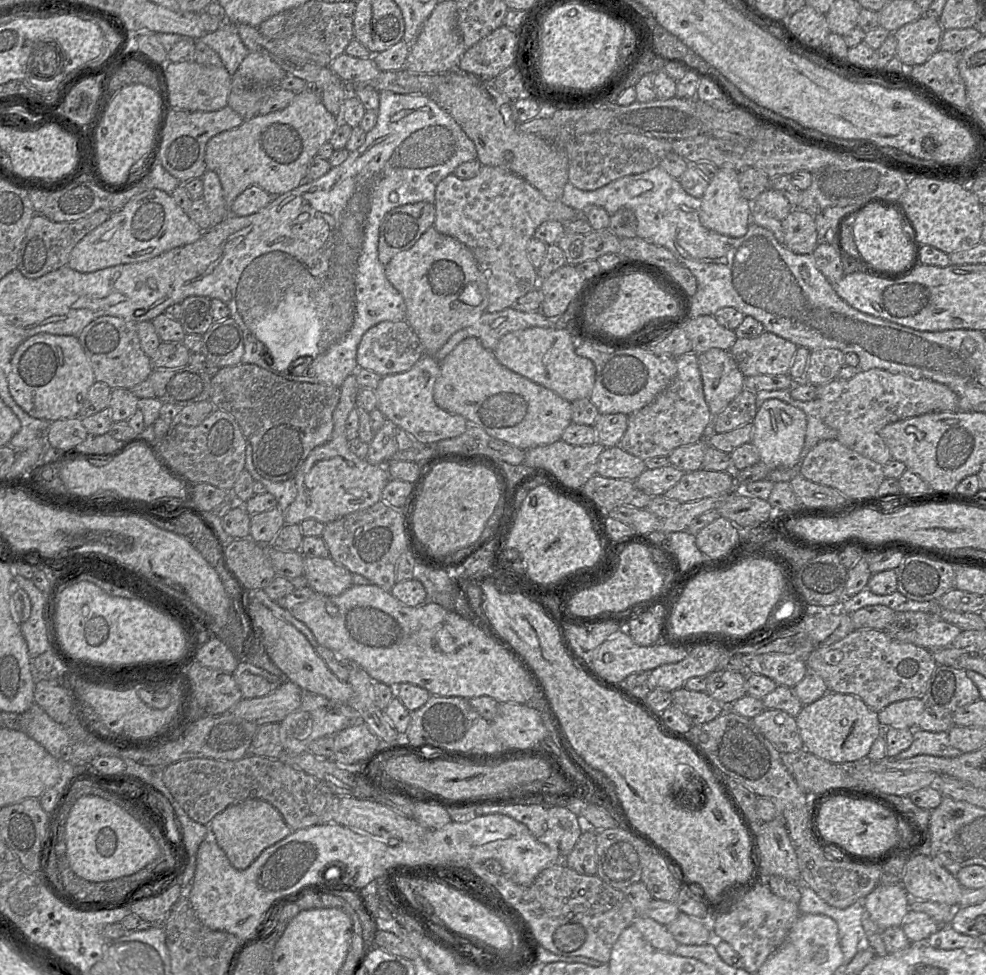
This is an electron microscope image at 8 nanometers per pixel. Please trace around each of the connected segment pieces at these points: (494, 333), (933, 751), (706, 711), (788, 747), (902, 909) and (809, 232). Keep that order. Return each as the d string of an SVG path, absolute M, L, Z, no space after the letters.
M509 307L500 312L485 311L475 323L455 332L434 357L441 362L460 342L469 337L479 339L485 349L494 351L505 334L531 327L552 327L553 320L540 310L521 312Z
M914 729L911 746L895 758L908 759L918 755L955 758L962 752L950 744L948 732L930 732Z
M682 688L672 693L672 704L689 716L693 725L712 721L725 711L722 703L706 692L696 692Z
M765 709L753 719L760 732L780 753L803 749L795 717L780 709Z
M901 884L880 885L862 901L869 916L881 929L899 927L910 911L910 896Z
M794 208L782 221L784 246L796 254L812 254L816 248L817 230L815 217Z

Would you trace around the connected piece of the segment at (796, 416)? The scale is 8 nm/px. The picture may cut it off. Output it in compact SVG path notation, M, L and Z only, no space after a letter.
M768 399L757 410L753 423L751 443L757 448L760 461L770 470L794 468L801 463L801 453L806 438L807 419L805 413L779 399Z

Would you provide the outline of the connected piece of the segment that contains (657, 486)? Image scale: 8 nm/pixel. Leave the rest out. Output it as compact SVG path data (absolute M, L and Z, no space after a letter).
M670 464L656 469L646 469L634 481L635 487L650 496L660 496L676 485L685 473Z

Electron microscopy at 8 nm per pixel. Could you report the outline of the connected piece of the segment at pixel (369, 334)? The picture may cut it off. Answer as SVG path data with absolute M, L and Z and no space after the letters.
M406 320L383 321L364 333L357 350L357 365L384 377L410 370L422 355L424 348L420 339Z

